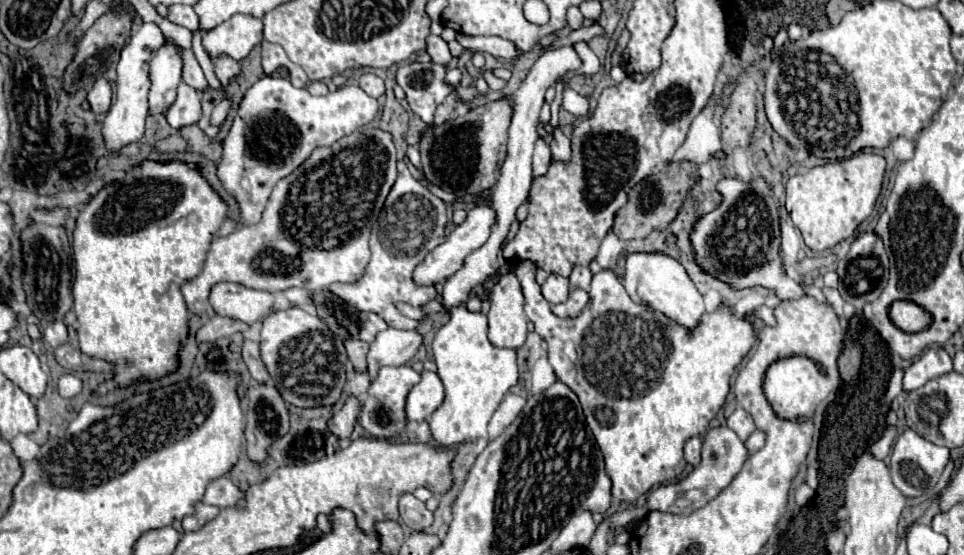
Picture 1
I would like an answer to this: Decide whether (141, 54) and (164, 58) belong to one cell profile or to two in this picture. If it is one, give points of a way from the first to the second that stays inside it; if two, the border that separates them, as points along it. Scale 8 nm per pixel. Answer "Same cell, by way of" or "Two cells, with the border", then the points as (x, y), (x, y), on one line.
Two cells, with the border (150, 114), (148, 100), (149, 89), (152, 85), (150, 62), (152, 61), (153, 53), (156, 53), (157, 49), (160, 49), (167, 39)

